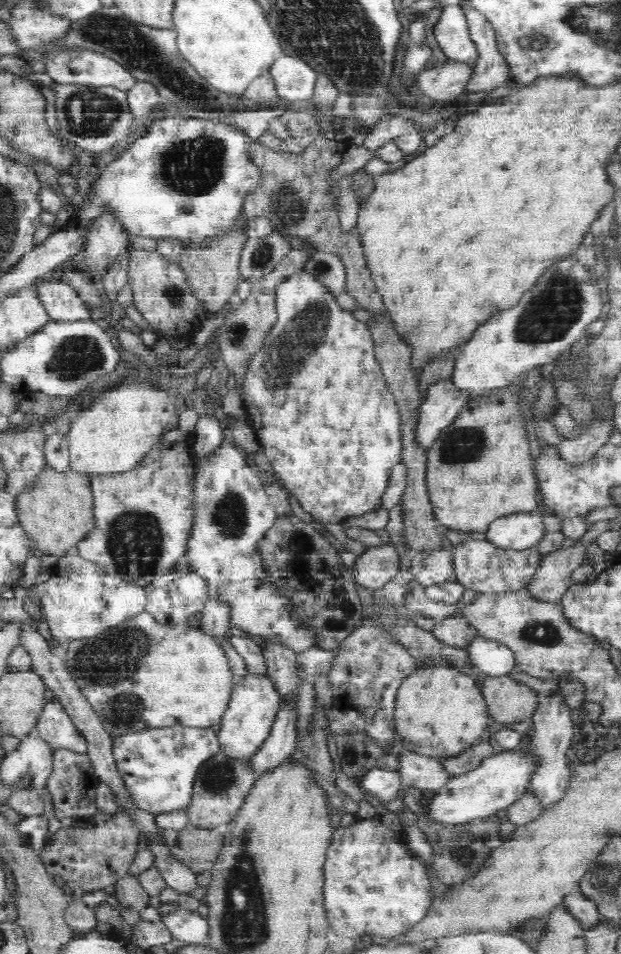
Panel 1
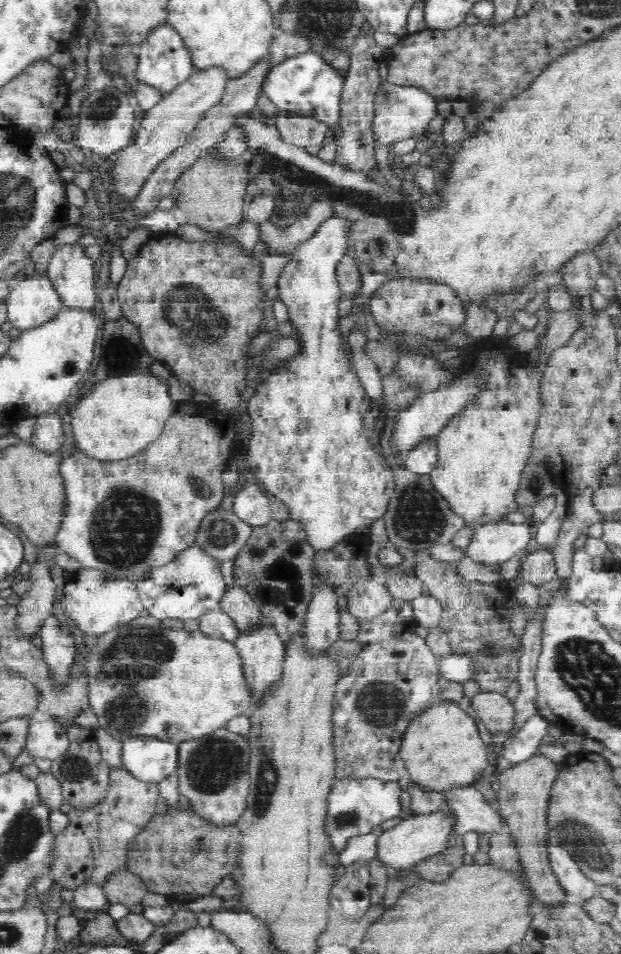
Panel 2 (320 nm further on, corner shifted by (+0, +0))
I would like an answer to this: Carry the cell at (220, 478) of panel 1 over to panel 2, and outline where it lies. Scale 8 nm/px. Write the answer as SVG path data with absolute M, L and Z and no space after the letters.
M256 481L239 488L235 496L229 496L233 512L251 527L261 527L271 521L271 505L268 493Z

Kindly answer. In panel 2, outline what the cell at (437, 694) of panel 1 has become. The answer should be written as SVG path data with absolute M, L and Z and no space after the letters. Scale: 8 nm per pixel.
M435 698L432 705L423 707L420 713L410 720L402 734L399 756L404 761L407 776L414 782L441 793L442 790L448 790L458 784L474 784L478 778L482 777L482 772L488 764L486 746L480 737L476 721L478 718L473 711L464 709L456 700Z

